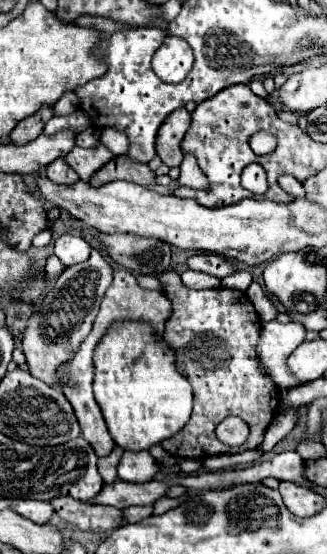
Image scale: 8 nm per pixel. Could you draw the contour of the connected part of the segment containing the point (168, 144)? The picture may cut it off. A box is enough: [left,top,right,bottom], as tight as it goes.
[155,108,191,168]

